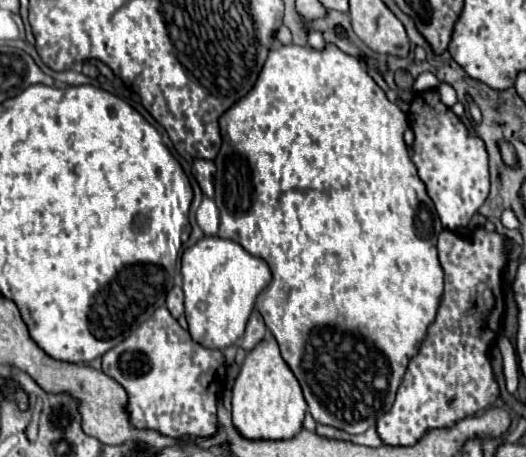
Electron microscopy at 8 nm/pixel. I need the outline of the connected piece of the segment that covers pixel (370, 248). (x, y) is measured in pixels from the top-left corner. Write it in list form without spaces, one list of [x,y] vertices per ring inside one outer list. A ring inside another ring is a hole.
[[[327,43],[325,51],[299,45],[279,45],[269,51],[257,85],[241,101],[237,101],[233,109],[221,115],[219,127],[223,137],[223,145],[215,157],[215,203],[221,213],[219,237],[237,241],[245,251],[267,261],[273,281],[259,293],[259,303],[255,303],[255,307],[261,313],[267,329],[277,339],[285,363],[297,377],[313,419],[321,425],[331,425],[351,435],[365,433],[377,423],[379,415],[391,409],[407,363],[419,353],[419,347],[427,337],[429,325],[435,321],[443,297],[443,269],[437,257],[437,235],[443,231],[443,225],[433,209],[433,201],[429,201],[425,193],[425,185],[421,185],[421,179],[417,177],[417,169],[403,141],[407,117],[385,97],[385,91],[365,73],[359,61],[351,55],[345,55],[335,45]]]

